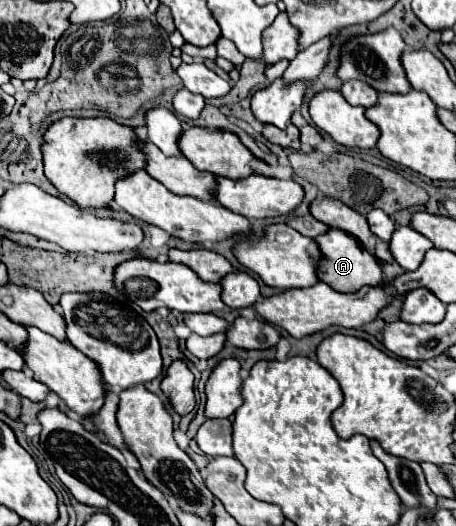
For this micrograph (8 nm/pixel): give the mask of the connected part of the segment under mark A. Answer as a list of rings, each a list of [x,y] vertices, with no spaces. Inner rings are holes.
[[[329,228],[327,234],[321,234],[319,238],[315,238],[315,244],[319,246],[319,252],[323,254],[323,262],[317,266],[319,280],[325,284],[331,284],[333,290],[357,292],[365,284],[377,286],[383,280],[381,264],[367,250],[363,250],[363,246],[359,246],[355,238],[351,238],[349,234],[343,234],[343,230]]]

